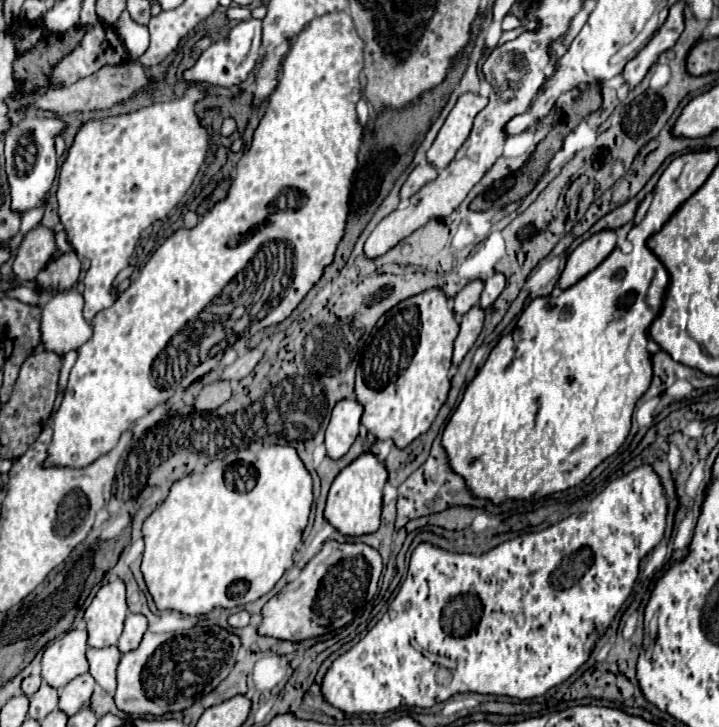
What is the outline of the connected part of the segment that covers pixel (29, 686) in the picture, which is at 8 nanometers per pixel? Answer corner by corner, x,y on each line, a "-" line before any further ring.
32,673
30,677
26,677
24,681
22,681
22,691
24,691
24,695
32,695
32,693
36,693
38,691
38,687
40,687
40,683
42,683
42,677
40,677
40,673

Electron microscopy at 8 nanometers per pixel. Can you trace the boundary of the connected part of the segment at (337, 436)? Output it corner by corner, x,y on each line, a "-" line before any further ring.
342,399
332,409
330,423
326,427
326,449
328,457
340,459
354,439
358,437
360,429
360,417
364,413
364,407
356,399

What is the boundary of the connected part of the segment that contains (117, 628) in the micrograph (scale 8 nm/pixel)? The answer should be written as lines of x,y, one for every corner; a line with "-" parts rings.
114,579
104,583
84,613
88,627
88,645
90,647
116,645
122,635
126,613
128,605
124,581

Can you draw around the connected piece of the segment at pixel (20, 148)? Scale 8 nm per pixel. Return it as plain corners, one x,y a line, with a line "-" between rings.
28,115
24,121
16,123
12,131
4,135
6,145
6,175
10,185
10,209
14,213
24,215
36,207
46,205
46,197
57,176
58,157
54,151
54,135
64,131
64,123
60,119
42,119
36,115

